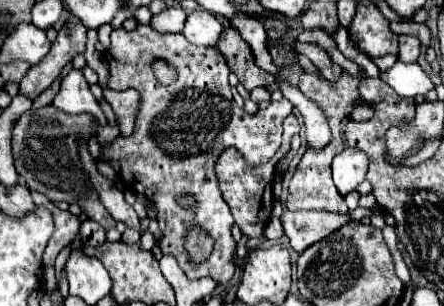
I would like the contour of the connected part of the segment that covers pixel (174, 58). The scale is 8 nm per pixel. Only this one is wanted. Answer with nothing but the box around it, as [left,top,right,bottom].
[102,25,294,285]

